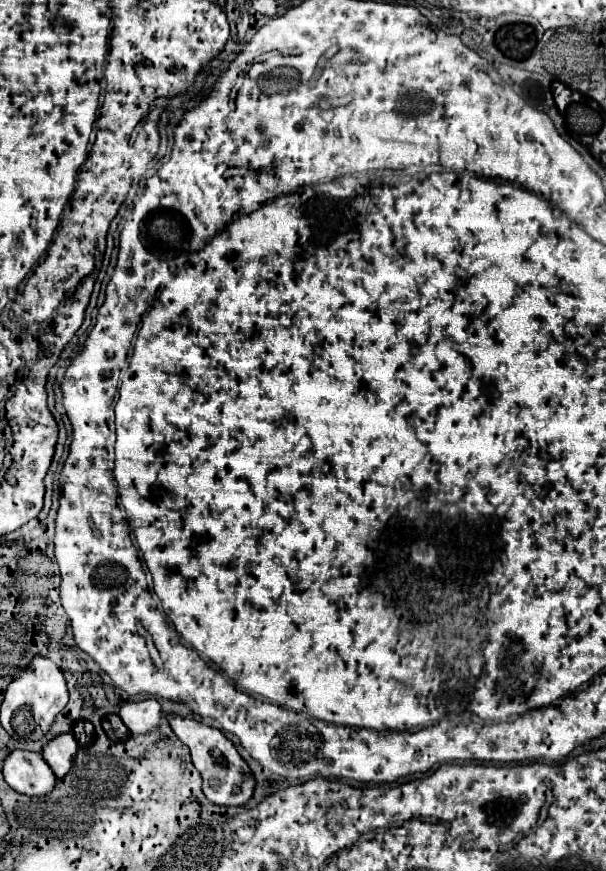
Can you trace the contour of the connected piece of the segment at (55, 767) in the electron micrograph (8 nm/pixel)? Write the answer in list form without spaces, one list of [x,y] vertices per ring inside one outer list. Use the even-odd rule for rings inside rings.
[[[59,734],[55,736],[53,740],[49,740],[45,746],[43,746],[43,758],[45,762],[51,766],[53,774],[57,778],[63,778],[71,764],[73,764],[73,756],[77,752],[77,742],[73,738],[73,734]]]

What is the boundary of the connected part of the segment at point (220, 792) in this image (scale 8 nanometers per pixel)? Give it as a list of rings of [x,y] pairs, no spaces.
[[[167,716],[171,730],[175,732],[175,736],[191,750],[191,758],[193,758],[193,766],[199,770],[201,778],[203,778],[203,792],[205,796],[221,806],[243,806],[249,802],[249,798],[253,796],[253,788],[255,788],[255,780],[253,774],[247,766],[247,762],[239,756],[239,752],[235,750],[233,742],[229,738],[223,736],[221,730],[191,720],[191,718],[181,718],[181,716]]]

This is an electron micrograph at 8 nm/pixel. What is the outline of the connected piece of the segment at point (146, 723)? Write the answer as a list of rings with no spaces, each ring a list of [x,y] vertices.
[[[153,698],[127,702],[119,710],[119,716],[131,734],[145,734],[157,728],[157,722],[161,720],[161,706]]]

